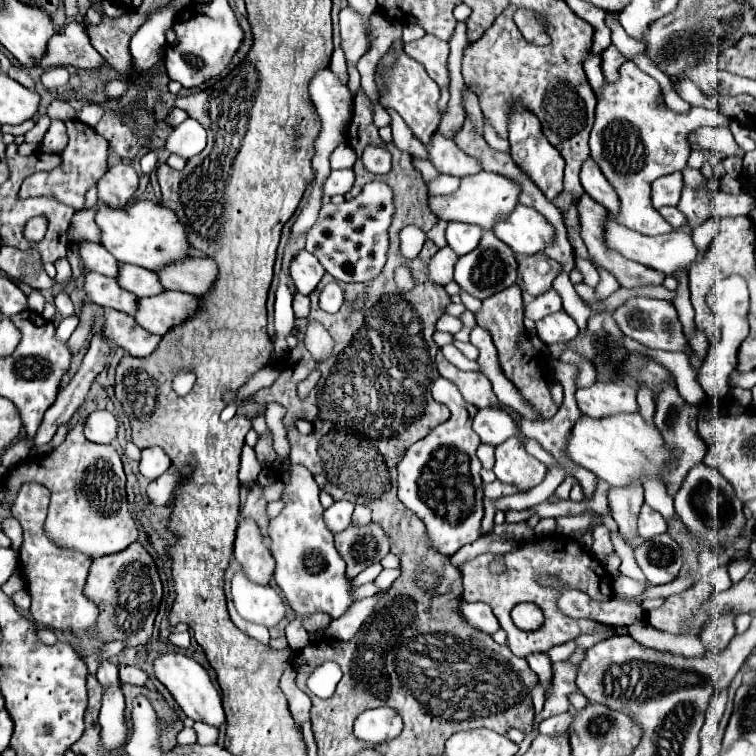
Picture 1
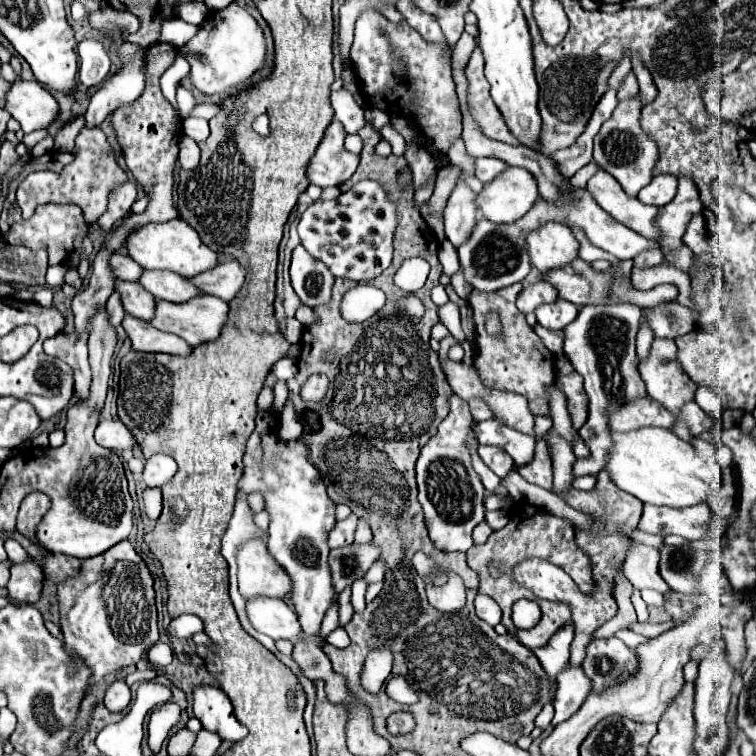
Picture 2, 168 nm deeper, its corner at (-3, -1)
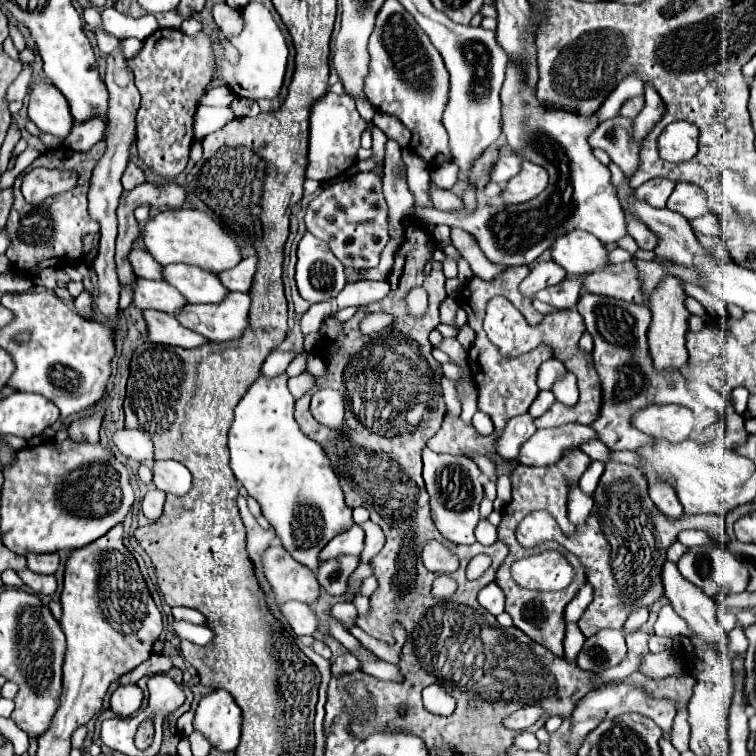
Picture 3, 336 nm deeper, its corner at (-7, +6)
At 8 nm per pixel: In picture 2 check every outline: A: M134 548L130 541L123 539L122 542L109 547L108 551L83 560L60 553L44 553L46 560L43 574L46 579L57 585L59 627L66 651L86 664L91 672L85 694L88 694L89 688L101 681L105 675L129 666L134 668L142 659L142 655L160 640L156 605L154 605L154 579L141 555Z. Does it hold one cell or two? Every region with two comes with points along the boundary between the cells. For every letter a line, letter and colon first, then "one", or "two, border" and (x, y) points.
A: two, border (81, 560), (76, 575), (63, 578), (56, 584)

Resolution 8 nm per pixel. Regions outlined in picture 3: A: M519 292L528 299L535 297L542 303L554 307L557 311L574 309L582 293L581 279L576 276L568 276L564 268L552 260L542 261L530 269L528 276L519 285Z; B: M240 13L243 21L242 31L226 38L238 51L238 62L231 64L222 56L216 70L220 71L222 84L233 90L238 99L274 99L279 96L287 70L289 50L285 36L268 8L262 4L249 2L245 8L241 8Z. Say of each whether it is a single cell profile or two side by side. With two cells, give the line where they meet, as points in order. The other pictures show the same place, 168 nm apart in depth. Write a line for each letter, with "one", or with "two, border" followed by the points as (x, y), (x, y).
A: two, border (567, 276), (557, 284), (544, 287), (535, 296)
B: one

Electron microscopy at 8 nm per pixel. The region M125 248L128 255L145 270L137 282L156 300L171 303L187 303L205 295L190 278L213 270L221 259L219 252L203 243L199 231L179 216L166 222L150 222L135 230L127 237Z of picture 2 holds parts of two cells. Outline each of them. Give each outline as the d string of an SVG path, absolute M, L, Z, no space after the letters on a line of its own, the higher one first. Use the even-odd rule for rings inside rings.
M179 216L166 222L150 222L135 230L127 237L125 248L144 270L168 270L186 278L213 270L221 259L219 252L203 243L199 231Z
M145 270L137 281L156 300L171 303L187 303L194 298L205 295L190 278L168 270Z

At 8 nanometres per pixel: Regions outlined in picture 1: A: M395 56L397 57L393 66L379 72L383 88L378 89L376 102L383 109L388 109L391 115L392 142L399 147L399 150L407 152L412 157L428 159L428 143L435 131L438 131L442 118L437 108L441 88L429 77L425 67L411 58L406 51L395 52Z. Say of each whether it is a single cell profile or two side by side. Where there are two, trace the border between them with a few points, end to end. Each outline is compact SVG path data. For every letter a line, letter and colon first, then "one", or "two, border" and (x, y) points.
A: two, border (388, 109), (393, 109), (410, 131), (427, 147)

